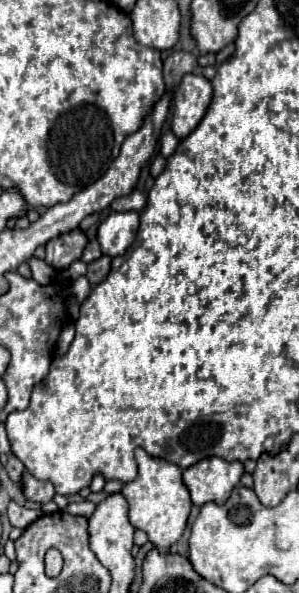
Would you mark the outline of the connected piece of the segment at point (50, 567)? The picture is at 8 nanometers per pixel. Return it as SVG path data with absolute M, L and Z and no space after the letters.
M51 549L51 551L45 555L45 571L47 571L47 575L49 575L49 577L57 577L59 571L61 571L61 567L63 567L61 555L59 555L55 549Z

